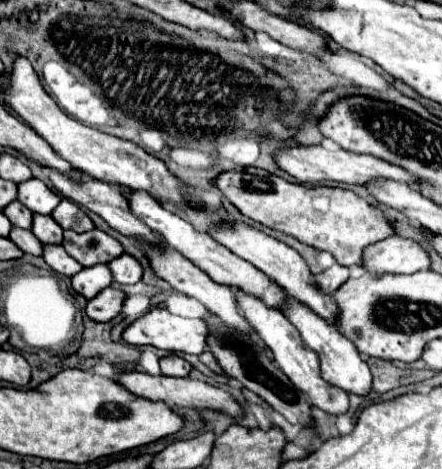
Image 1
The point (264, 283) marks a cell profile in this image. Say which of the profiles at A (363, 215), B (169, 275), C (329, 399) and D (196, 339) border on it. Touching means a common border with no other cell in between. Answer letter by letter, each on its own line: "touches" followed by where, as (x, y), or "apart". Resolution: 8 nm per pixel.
A: apart
B: touches (200, 268)
C: touches (258, 299)
D: apart

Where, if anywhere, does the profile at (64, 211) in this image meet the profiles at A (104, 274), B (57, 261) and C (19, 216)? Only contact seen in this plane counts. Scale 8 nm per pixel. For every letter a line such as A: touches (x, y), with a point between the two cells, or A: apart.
A: apart
B: apart
C: apart

